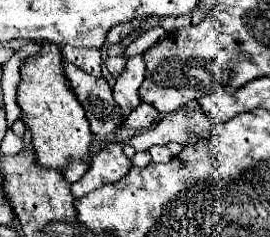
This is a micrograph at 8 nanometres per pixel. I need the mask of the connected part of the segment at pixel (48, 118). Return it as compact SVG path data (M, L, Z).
M43 44L37 56L31 56L21 64L17 102L21 106L21 120L31 130L31 144L39 166L63 172L75 158L89 158L95 138L83 106L73 96L69 82L61 72L61 50L55 44Z

